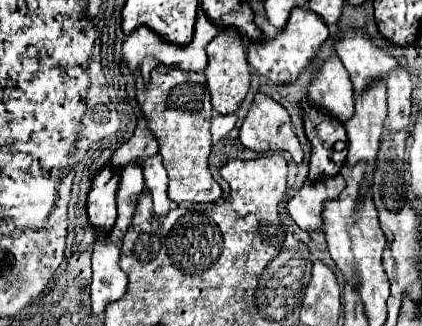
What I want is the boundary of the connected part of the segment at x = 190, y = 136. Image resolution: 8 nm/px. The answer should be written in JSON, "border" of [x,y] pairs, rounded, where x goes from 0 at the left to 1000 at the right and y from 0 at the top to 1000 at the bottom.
{"border":[[[374,199],[355,224],[355,255],[327,261],[332,334],[351,371],[360,414],[374,433],[379,482],[403,543],[398,604],[417,629],[464,629],[464,623],[507,623],[526,604],[521,567],[507,555],[493,518],[498,475],[498,371],[502,322],[498,279],[488,267],[483,224],[427,218],[408,206]]]}

